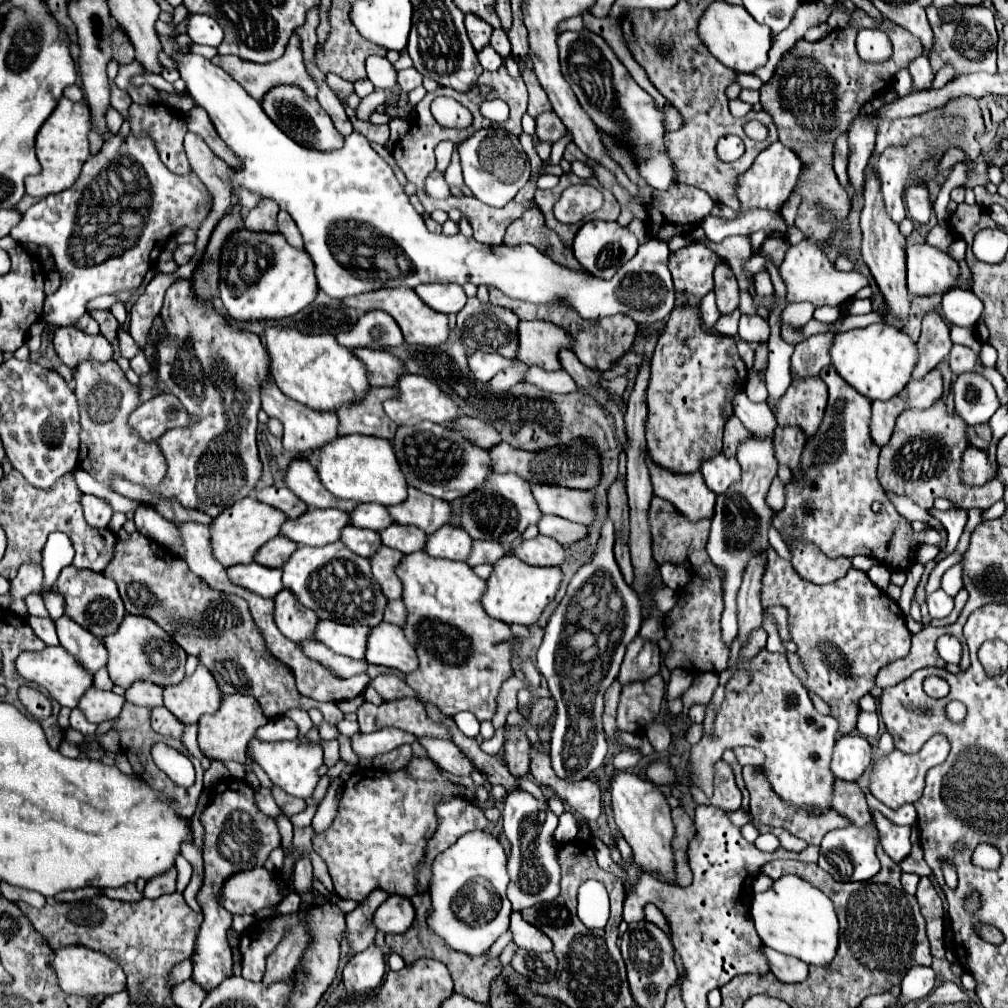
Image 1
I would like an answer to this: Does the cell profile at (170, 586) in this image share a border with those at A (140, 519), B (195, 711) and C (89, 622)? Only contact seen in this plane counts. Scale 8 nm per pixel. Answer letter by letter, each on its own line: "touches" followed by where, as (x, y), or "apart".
A: touches (159, 542)
B: touches (213, 677)
C: touches (117, 590)

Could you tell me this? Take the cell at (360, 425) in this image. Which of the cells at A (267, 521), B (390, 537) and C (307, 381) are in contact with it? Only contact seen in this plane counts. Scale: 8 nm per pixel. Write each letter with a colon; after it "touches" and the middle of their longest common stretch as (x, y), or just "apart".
A: apart
B: apart
C: touches (355, 401)

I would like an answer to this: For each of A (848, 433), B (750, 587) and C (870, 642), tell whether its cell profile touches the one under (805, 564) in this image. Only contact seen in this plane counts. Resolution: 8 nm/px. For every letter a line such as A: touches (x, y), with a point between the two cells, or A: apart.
A: touches (813, 546)
B: apart
C: touches (809, 580)

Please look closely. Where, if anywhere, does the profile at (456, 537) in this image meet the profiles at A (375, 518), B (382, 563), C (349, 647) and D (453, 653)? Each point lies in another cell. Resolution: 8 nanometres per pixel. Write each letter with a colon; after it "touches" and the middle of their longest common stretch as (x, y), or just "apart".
A: apart
B: apart
C: apart
D: touches (443, 557)

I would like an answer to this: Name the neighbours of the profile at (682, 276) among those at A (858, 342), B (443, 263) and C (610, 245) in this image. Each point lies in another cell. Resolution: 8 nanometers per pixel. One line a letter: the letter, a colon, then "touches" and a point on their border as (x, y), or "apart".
A: apart
B: touches (670, 274)
C: apart

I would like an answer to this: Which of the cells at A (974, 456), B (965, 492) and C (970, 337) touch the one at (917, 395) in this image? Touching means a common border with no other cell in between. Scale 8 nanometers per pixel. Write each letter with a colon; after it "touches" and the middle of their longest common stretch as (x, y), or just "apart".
A: apart
B: touches (923, 408)
C: apart

